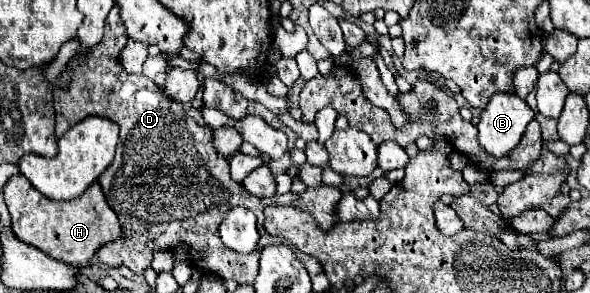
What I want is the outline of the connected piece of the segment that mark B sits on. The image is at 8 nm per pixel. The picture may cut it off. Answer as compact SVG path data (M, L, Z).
M496 92L480 116L478 140L488 154L506 156L534 118L536 112L516 92Z

